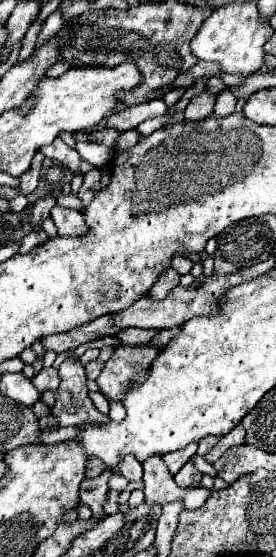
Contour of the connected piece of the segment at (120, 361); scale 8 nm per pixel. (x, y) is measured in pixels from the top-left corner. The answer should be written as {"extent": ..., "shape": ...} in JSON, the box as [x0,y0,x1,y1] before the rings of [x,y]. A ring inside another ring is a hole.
{"extent":[97,346,157,402],"shape":[[[119,346],[113,358],[101,370],[97,378],[99,390],[107,400],[121,402],[125,392],[147,378],[147,372],[157,358],[157,348],[153,346]]]}

